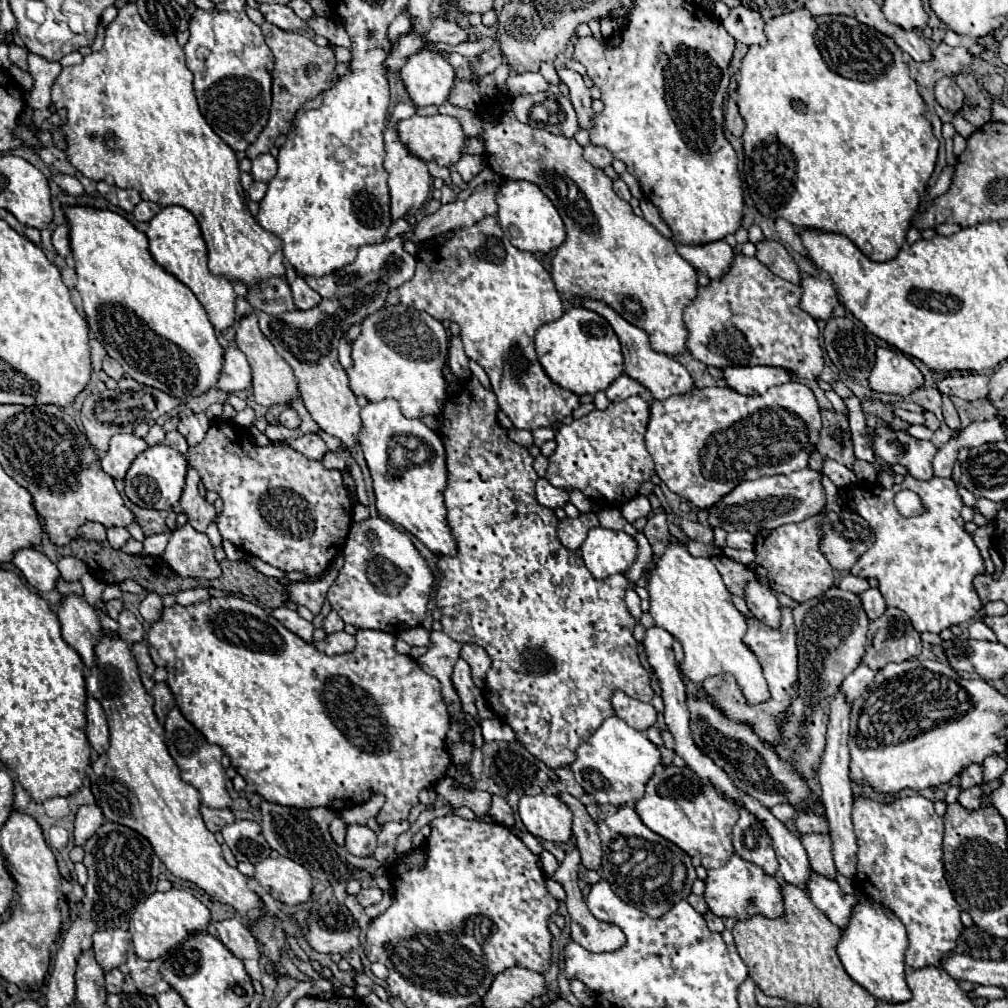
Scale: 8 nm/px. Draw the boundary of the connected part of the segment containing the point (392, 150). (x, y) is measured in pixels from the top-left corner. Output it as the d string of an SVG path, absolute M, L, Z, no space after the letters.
M400 102L392 110L392 114L388 118L388 126L384 128L384 144L386 144L384 168L388 172L388 186L390 186L390 196L392 196L392 220L402 218L402 216L406 216L406 218L414 216L426 204L426 200L430 196L432 176L428 174L428 164L422 162L422 158L414 158L414 154L410 154L410 150L406 150L406 146L402 146L402 142L398 138L398 122L404 118L410 118L414 114L416 114L414 104Z

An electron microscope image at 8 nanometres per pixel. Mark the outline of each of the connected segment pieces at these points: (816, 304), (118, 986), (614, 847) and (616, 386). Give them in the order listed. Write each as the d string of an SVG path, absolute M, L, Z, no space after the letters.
M804 278L802 280L802 300L800 308L806 310L816 320L830 320L834 314L834 308L838 306L838 294L834 290L834 284L830 280L818 280L818 278Z
M114 968L112 972L106 974L106 990L108 990L110 994L122 992L122 984L124 984L124 974L122 974L118 968Z
M630 806L618 808L612 816L608 816L604 822L598 824L598 830L600 830L600 840L602 840L602 878L610 882L610 888L614 890L614 894L618 894L618 898L622 898L626 904L642 910L650 918L662 918L676 902L688 898L692 884L698 878L690 856L676 844L672 844L666 838L662 838L660 834L652 832L640 820L640 816L636 814L634 808L630 808Z
M622 374L620 378L616 378L616 380L608 386L608 390L606 390L606 398L608 398L610 402L626 400L626 398L630 398L630 396L634 396L634 394L648 396L648 390L646 390L642 384L638 384L636 380L632 380L630 376L626 376L626 374Z

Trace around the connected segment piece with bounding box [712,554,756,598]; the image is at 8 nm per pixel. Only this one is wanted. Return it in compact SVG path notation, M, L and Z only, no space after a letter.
M718 554L718 556L712 556L712 562L714 566L718 568L726 588L736 594L736 596L742 596L744 598L744 588L748 582L752 582L756 578L754 570L740 564L740 562L734 562L732 558L724 556L724 554Z

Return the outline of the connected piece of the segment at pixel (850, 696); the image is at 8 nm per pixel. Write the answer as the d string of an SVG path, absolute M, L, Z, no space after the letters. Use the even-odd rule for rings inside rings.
M862 664L850 676L846 676L842 686L840 686L840 690L844 692L846 702L852 704L858 698L858 694L862 694L862 690L866 690L866 686L874 680L874 674L876 674L874 670L870 670L868 666Z

